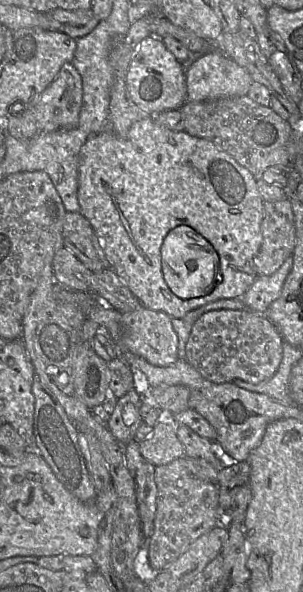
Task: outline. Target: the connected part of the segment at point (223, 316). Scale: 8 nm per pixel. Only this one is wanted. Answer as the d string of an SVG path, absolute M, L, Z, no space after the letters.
M248 309L213 310L194 323L186 343L186 359L203 378L214 383L242 379L257 384L270 379L278 370L283 342L277 327L262 313Z

